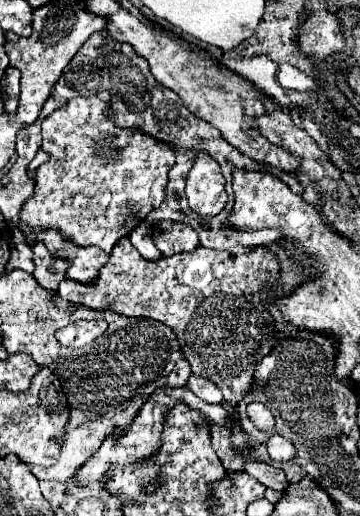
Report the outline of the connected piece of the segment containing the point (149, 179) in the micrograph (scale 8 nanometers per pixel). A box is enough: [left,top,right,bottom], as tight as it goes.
[19,92,175,254]

